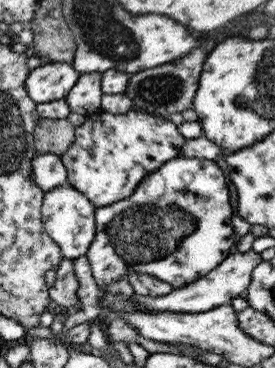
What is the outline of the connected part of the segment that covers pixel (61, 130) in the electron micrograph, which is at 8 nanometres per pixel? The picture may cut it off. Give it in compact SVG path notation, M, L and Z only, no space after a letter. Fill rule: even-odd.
M40 118L33 132L34 145L38 154L62 156L75 140L75 127L67 119Z

